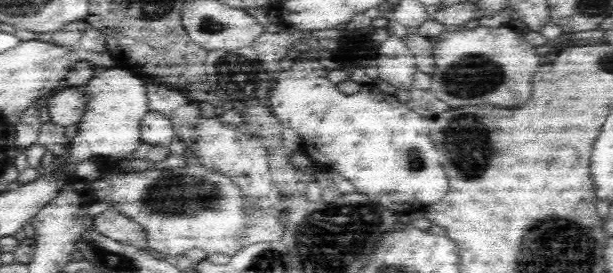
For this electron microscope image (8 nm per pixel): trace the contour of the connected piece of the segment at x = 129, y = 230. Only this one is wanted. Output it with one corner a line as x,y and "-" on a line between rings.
110,205
106,212
94,218
94,228
102,235
129,244
140,250
147,249
145,231
135,221
117,212

